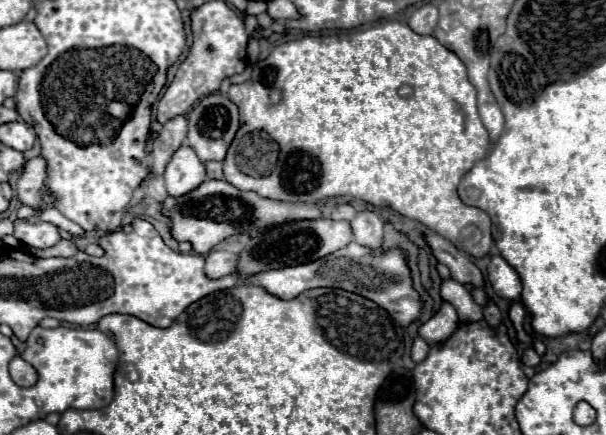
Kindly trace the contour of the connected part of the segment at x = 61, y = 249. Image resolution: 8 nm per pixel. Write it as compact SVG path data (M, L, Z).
M59 240L55 246L51 248L43 248L43 250L37 250L33 248L31 254L37 256L37 258L51 258L51 256L73 256L77 252L77 246L73 240Z

